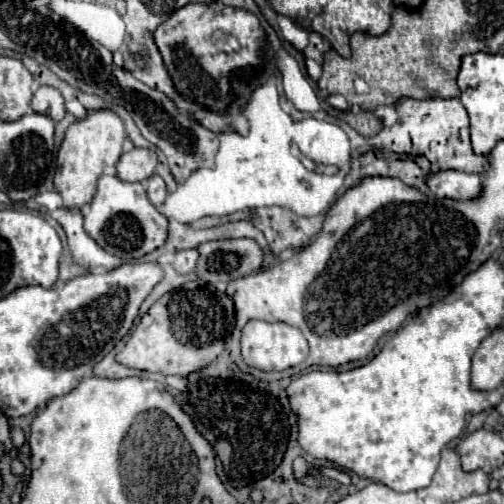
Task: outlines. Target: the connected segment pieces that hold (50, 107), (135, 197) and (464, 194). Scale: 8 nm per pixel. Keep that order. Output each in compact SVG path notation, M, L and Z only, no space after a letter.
M39 87L33 95L33 101L31 101L31 107L35 113L41 113L41 115L47 115L51 117L55 123L61 121L65 117L65 107L63 107L63 97L57 89L53 87Z
M103 175L99 179L97 193L85 215L85 231L107 253L119 255L119 259L125 261L139 259L167 241L167 227L167 217L155 209L141 183L125 183L113 175Z
M441 171L441 173L435 173L435 175L427 177L427 185L429 185L429 189L431 189L431 193L433 193L437 201L443 201L446 198L467 201L467 199L477 199L481 195L483 177L473 175L473 173L461 173L461 171Z

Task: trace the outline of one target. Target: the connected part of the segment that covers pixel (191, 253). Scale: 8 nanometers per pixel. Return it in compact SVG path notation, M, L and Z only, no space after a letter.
M187 249L187 251L179 251L175 255L175 261L173 261L173 269L179 273L179 275L187 275L195 269L195 263L197 263L197 249Z

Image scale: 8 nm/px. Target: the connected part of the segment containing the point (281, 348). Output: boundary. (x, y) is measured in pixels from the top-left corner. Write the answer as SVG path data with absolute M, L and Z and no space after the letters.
M249 321L243 327L241 337L241 355L249 367L261 371L285 371L305 361L309 353L309 345L299 329L285 323L267 323L267 321Z

